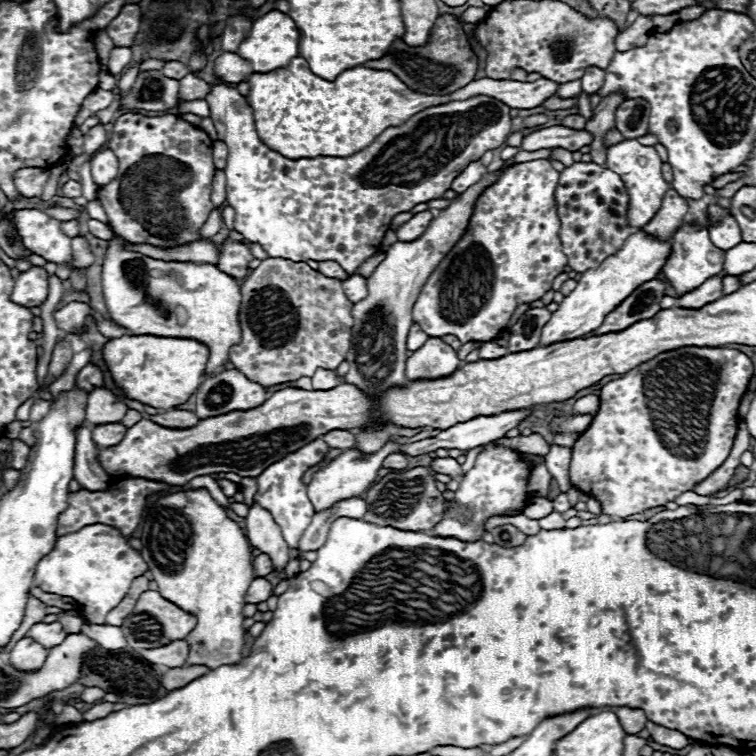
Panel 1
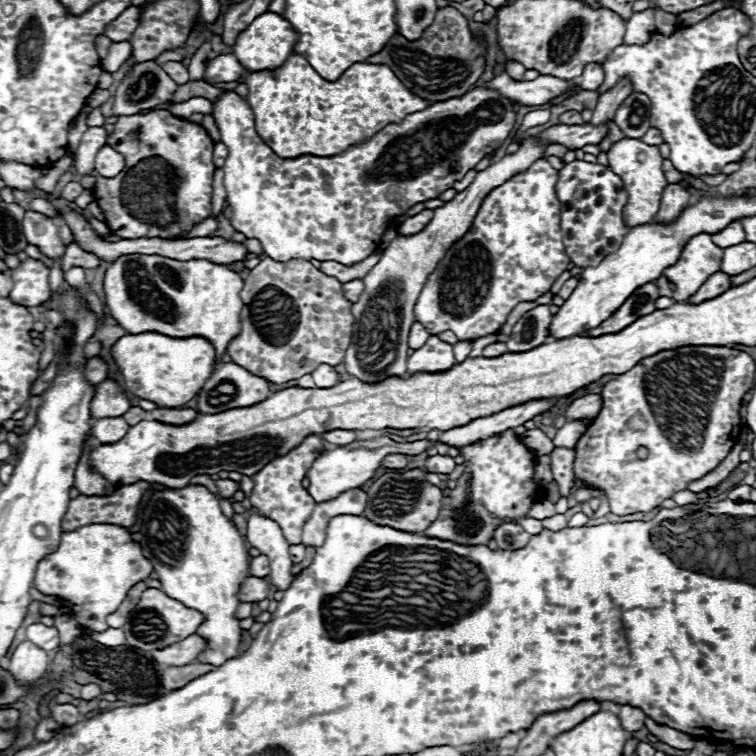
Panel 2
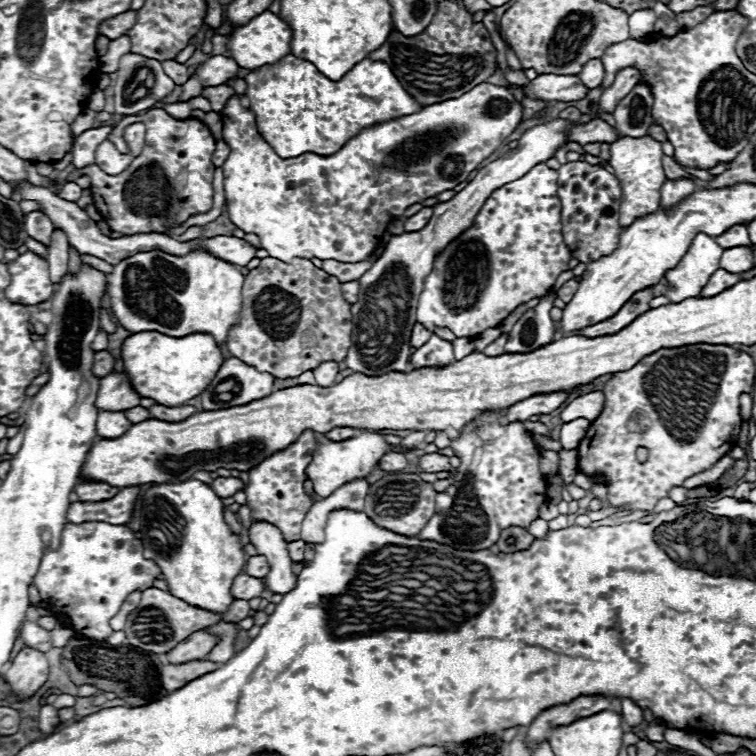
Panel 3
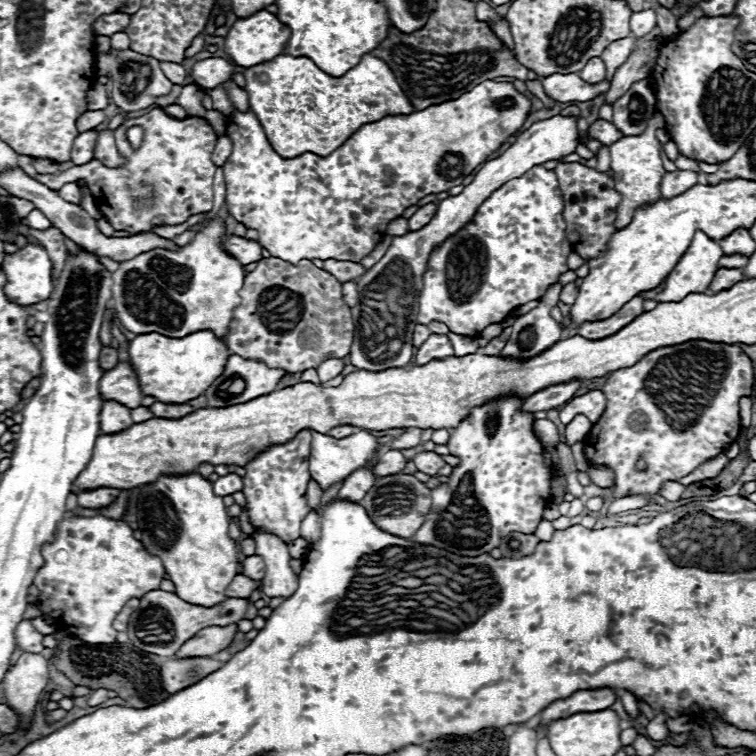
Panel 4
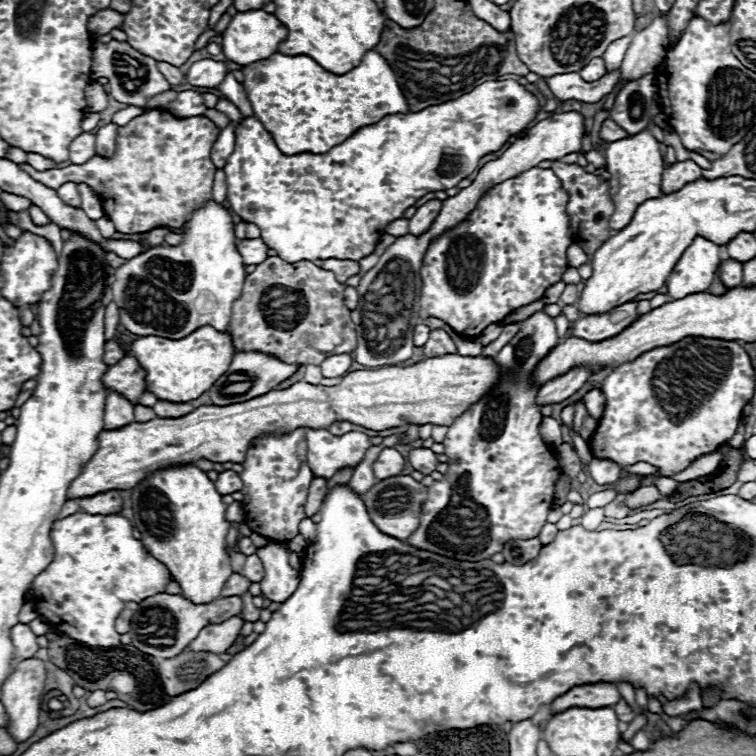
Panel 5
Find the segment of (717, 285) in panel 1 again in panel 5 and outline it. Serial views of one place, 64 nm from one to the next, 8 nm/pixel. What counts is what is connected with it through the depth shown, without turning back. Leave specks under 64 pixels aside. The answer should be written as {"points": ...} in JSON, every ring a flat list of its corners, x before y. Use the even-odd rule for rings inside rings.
{"points":[[726,258,726,260,720,264,718,278,722,280,722,284,724,284,726,288,732,288,732,286,742,284,742,264,740,264,738,260]]}

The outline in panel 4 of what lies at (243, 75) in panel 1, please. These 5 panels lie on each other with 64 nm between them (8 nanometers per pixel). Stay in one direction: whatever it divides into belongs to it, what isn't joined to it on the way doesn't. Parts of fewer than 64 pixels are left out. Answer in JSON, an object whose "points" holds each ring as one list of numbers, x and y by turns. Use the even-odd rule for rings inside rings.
{"points":[[206,58,192,66,192,80,202,88,216,88,230,80,236,66,224,58]]}

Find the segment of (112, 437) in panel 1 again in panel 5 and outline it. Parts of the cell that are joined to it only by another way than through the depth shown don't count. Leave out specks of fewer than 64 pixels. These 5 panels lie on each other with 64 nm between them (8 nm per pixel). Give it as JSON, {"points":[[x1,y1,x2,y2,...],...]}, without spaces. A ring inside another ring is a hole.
{"points":[[116,392,106,396,104,404,104,430,118,430,134,422,134,406]]}

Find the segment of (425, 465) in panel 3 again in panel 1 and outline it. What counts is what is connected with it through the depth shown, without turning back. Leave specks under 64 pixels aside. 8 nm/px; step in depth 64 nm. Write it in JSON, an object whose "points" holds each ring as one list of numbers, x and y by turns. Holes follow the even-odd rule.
{"points":[[434,458,430,468,434,472,440,472,440,474,446,474,446,476,452,476,452,478,460,478,462,476,462,468,454,458]]}

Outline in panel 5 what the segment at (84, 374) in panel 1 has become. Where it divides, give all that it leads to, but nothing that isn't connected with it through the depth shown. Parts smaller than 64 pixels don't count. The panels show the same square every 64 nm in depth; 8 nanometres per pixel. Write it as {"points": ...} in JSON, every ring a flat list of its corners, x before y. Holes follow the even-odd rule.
{"points":[[106,342,106,346,104,346,104,364,114,366,122,358,124,358,124,352,122,352,120,344,118,342]]}

